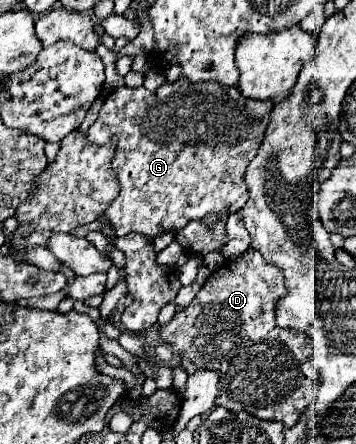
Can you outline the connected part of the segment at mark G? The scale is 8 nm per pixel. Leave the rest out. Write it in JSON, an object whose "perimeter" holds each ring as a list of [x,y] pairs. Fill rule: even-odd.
{"perimeter":[[[179,77],[175,83],[165,81],[155,91],[149,91],[143,85],[111,91],[85,139],[97,147],[107,145],[111,139],[117,141],[111,169],[117,173],[119,195],[103,213],[113,225],[115,235],[123,237],[129,233],[141,233],[145,237],[157,237],[165,231],[183,229],[189,221],[203,219],[207,213],[237,213],[243,203],[247,203],[243,175],[263,141],[267,129],[265,121],[269,123],[271,109],[271,99],[247,99],[241,95],[239,87],[221,85],[217,81],[191,83],[185,77]]]}

